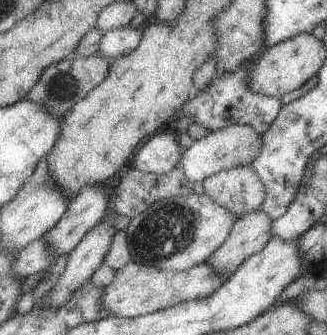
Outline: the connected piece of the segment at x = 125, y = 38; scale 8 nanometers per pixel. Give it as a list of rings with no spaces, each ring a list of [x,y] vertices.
[[[131,25],[105,31],[98,54],[106,56],[112,63],[114,58],[128,55],[139,46],[142,32],[143,27],[132,28]]]

